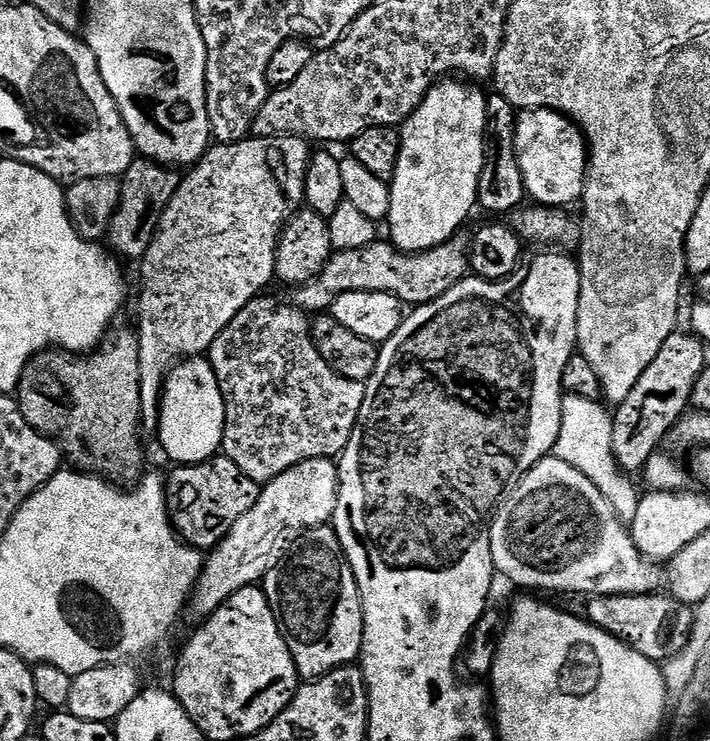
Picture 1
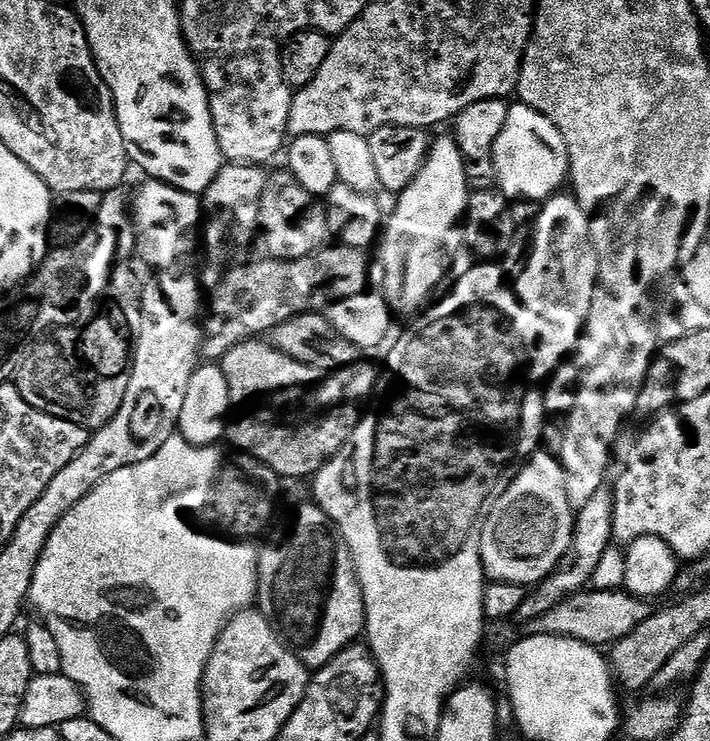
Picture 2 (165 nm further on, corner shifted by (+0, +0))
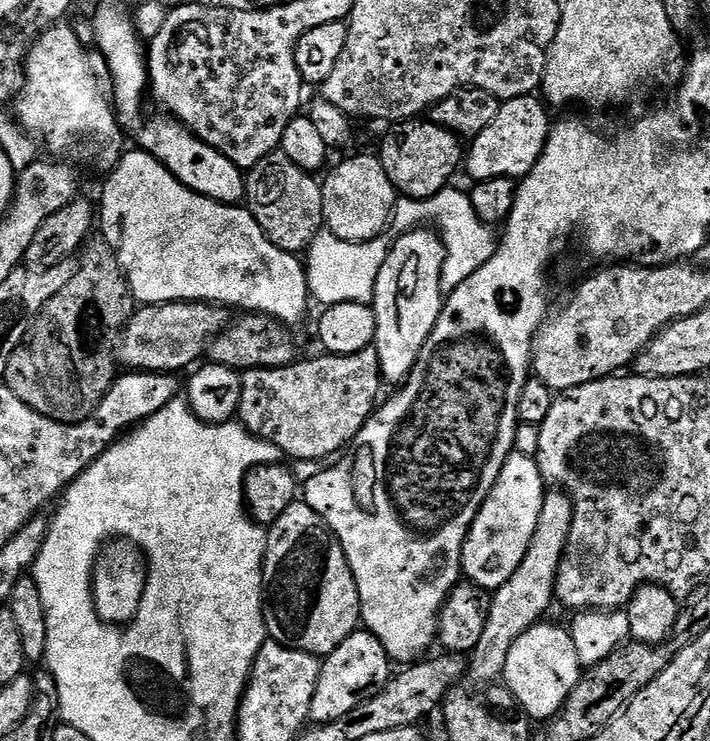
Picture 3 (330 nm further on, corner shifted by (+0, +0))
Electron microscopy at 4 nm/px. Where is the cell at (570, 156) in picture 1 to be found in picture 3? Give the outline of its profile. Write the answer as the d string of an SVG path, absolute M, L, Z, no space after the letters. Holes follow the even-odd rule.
M530 95L503 101L498 118L494 118L494 122L490 122L490 126L486 126L486 130L471 141L472 148L470 144L466 152L466 172L468 168L473 181L506 176L509 180L519 182L530 174L530 170L534 170L534 162L542 158L550 131L549 109L536 99L535 95Z

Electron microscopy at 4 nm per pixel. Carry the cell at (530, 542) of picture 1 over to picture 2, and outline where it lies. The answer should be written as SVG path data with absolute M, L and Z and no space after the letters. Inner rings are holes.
M548 450L532 453L527 464L521 468L514 482L497 498L488 510L486 526L482 530L482 562L489 581L510 582L535 586L555 571L563 556L571 549L572 536L575 534L577 513L568 502L564 468L559 459Z

